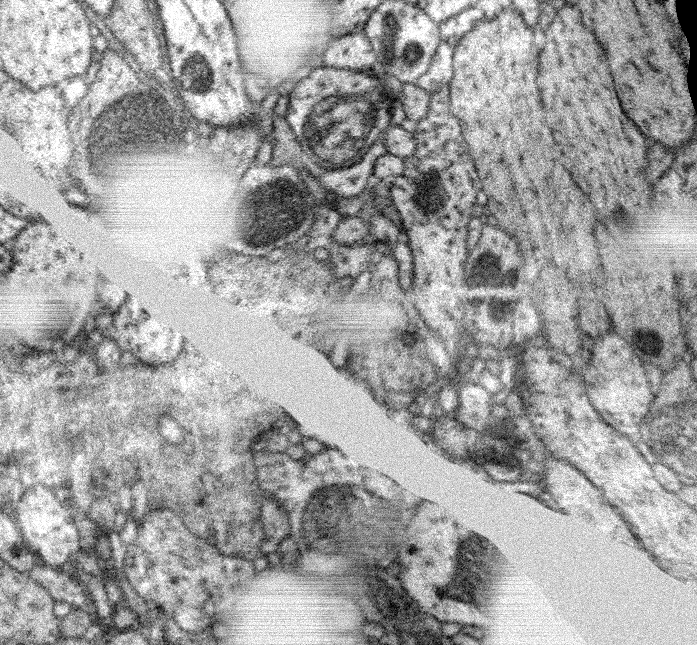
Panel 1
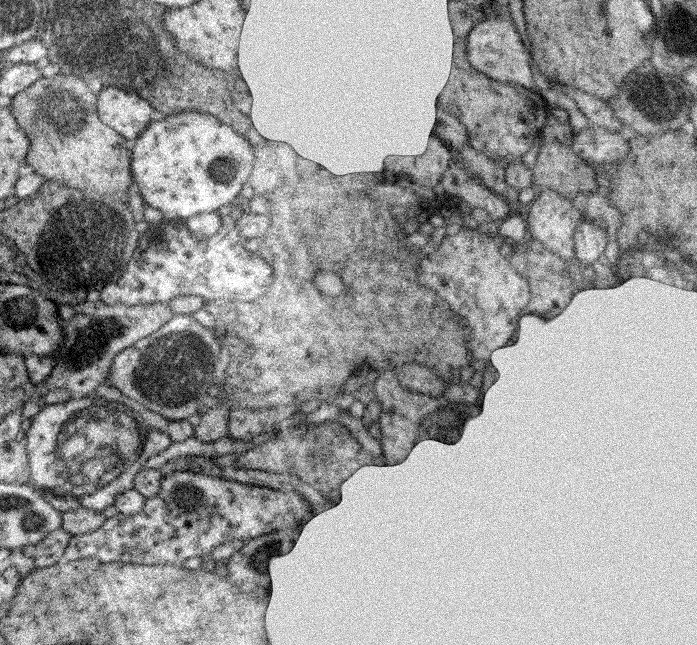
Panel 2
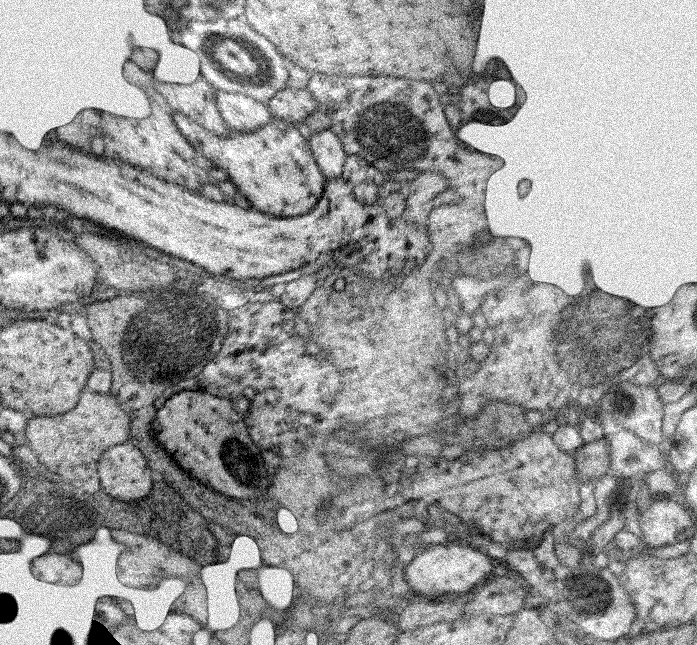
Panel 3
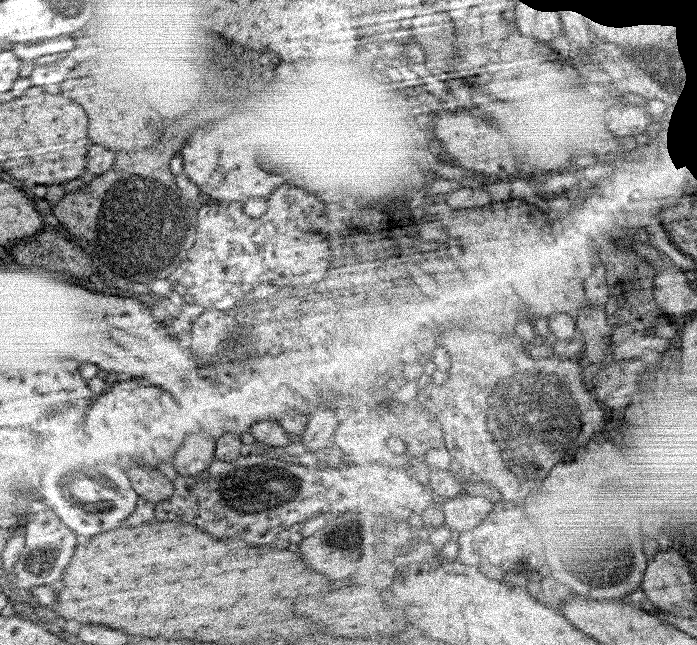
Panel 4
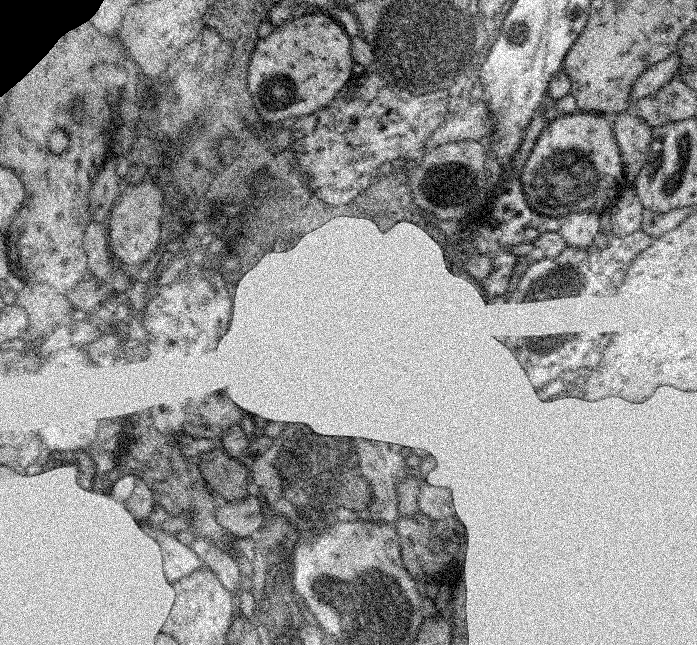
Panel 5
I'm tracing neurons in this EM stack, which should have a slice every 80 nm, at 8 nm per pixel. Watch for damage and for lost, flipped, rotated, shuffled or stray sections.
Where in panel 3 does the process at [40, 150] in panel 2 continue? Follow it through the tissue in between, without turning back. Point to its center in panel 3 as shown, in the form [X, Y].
[71, 444]

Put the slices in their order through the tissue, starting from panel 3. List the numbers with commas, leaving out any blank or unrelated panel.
3, 4, 5, 1, 2

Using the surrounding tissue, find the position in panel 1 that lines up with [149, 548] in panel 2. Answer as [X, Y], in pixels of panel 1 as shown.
[458, 160]

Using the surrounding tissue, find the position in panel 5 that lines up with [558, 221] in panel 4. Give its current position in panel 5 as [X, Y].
[133, 332]

